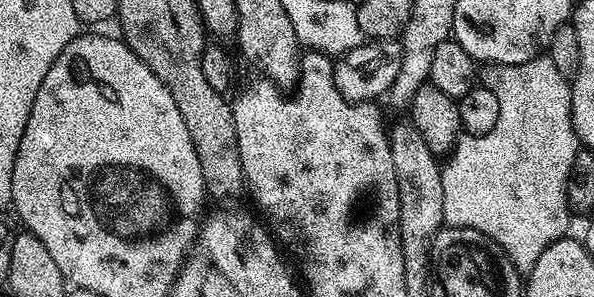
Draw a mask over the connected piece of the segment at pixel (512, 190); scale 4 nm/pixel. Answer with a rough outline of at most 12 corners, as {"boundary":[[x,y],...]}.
{"boundary":[[494,65],[498,123],[441,168],[444,223],[521,275],[569,232],[572,86]]}

